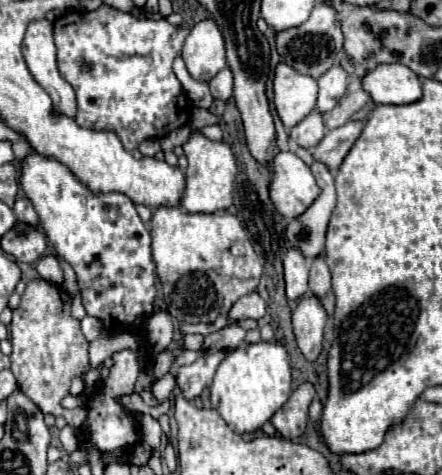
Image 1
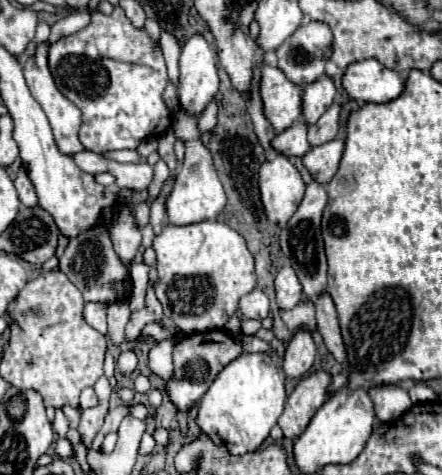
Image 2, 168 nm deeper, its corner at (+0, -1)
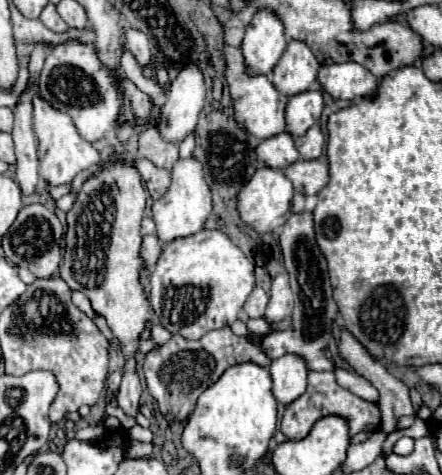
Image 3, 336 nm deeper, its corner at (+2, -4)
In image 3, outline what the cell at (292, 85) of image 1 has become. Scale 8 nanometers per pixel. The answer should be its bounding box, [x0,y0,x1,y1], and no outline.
[225,45,287,139]

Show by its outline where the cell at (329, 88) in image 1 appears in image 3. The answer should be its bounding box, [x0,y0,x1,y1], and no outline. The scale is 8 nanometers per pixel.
[285,91,323,137]

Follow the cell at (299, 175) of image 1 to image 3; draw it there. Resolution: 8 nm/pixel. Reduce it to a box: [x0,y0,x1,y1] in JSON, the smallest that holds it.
[237,167,295,233]

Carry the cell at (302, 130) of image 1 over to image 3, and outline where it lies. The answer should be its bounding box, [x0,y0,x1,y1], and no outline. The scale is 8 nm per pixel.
[257,131,301,169]

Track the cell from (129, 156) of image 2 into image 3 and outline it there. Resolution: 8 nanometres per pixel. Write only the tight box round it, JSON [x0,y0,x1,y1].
[33,93,101,187]

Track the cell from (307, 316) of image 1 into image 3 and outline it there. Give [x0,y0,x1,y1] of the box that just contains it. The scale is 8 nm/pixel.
[269,353,307,405]

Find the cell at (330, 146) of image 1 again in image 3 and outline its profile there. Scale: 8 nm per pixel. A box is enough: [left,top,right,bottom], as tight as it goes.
[285,159,329,195]

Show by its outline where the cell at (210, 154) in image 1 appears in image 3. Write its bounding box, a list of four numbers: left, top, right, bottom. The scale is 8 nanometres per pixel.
[153,157,213,243]

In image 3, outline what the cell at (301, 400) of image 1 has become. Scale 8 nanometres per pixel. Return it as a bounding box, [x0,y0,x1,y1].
[281,371,379,441]

